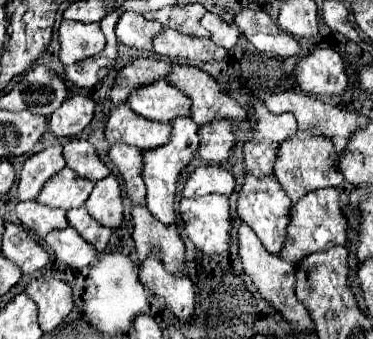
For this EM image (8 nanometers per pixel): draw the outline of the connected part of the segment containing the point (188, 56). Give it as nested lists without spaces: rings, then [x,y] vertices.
[[[164,28],[164,34],[152,42],[156,54],[172,58],[172,62],[212,62],[228,58],[228,50],[216,46],[212,40],[186,36],[174,30]]]

